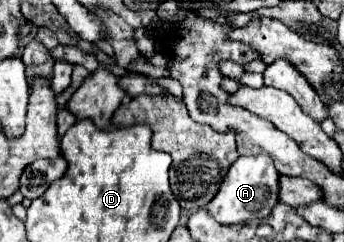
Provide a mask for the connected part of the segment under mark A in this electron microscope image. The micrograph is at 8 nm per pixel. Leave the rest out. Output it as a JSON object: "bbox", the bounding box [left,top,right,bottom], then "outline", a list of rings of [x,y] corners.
{"bbox":[207,155,279,225],"outline":[[[251,155],[239,157],[229,167],[217,195],[207,205],[207,209],[219,223],[233,225],[265,219],[277,203],[279,203],[279,171],[275,169],[273,159],[269,155]]]}

